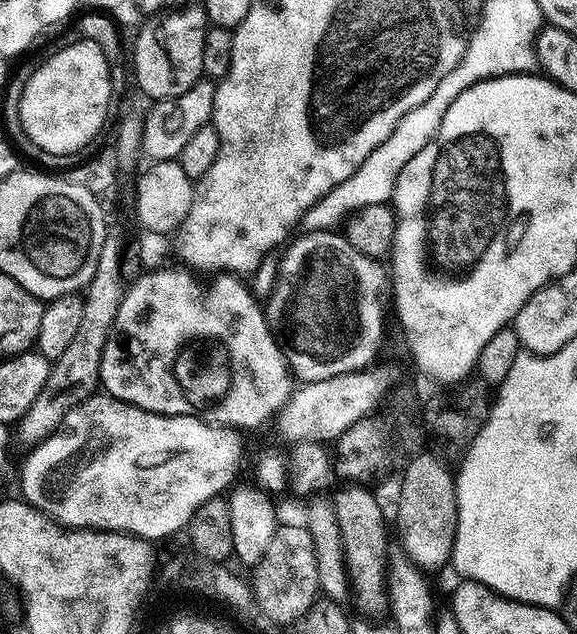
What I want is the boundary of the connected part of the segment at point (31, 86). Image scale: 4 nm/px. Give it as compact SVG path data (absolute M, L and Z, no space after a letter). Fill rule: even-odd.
M87 38L73 41L60 47L47 62L31 69L24 96L20 96L20 124L24 124L28 140L32 140L36 148L44 148L44 152L48 152L55 159L65 154L77 156L85 146L93 144L94 137L106 126L106 117L110 114L110 98L115 97L110 65L98 41L93 42Z

